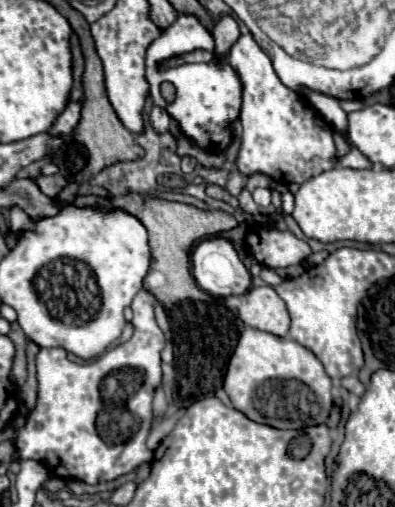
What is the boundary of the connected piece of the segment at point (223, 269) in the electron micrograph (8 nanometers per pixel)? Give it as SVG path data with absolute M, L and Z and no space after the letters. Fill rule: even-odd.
M212 237L200 241L192 251L192 275L200 289L216 297L230 297L230 295L244 295L250 289L250 271L238 259L232 243L222 237Z

